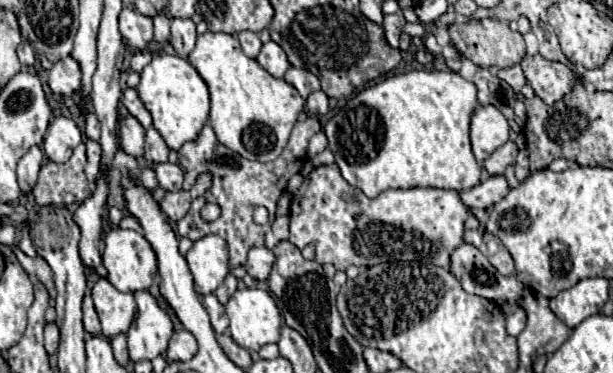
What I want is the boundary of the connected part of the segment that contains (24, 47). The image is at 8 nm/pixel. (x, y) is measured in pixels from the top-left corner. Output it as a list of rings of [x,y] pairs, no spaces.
[[[22,41],[22,43],[18,45],[16,51],[18,51],[18,59],[20,59],[22,65],[26,65],[26,67],[34,65],[34,61],[36,61],[36,53],[34,53],[34,49],[32,49],[26,41]]]

